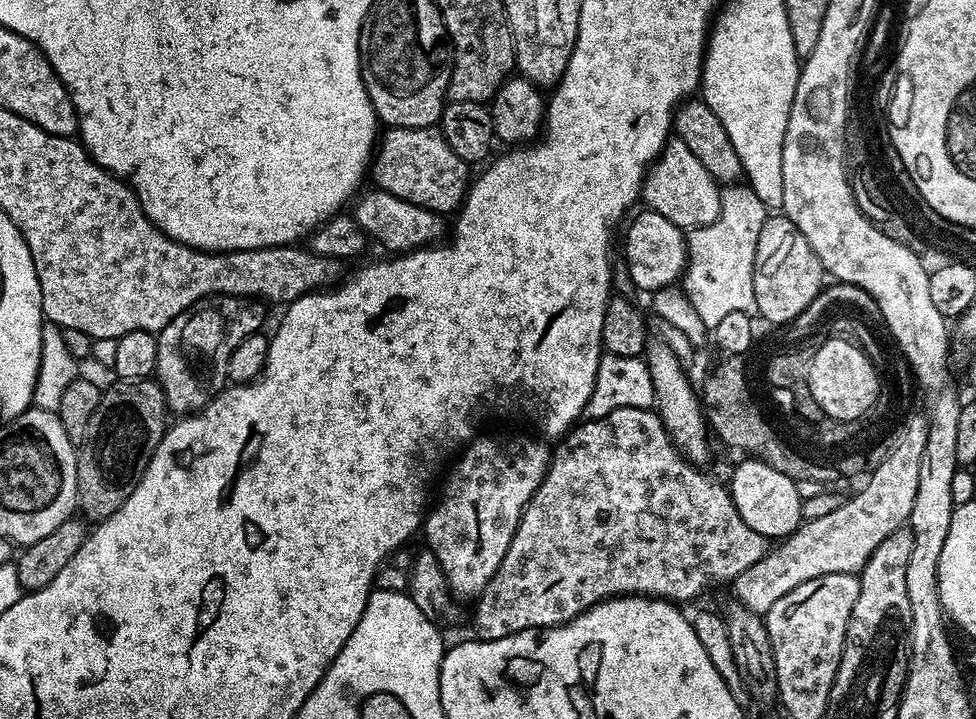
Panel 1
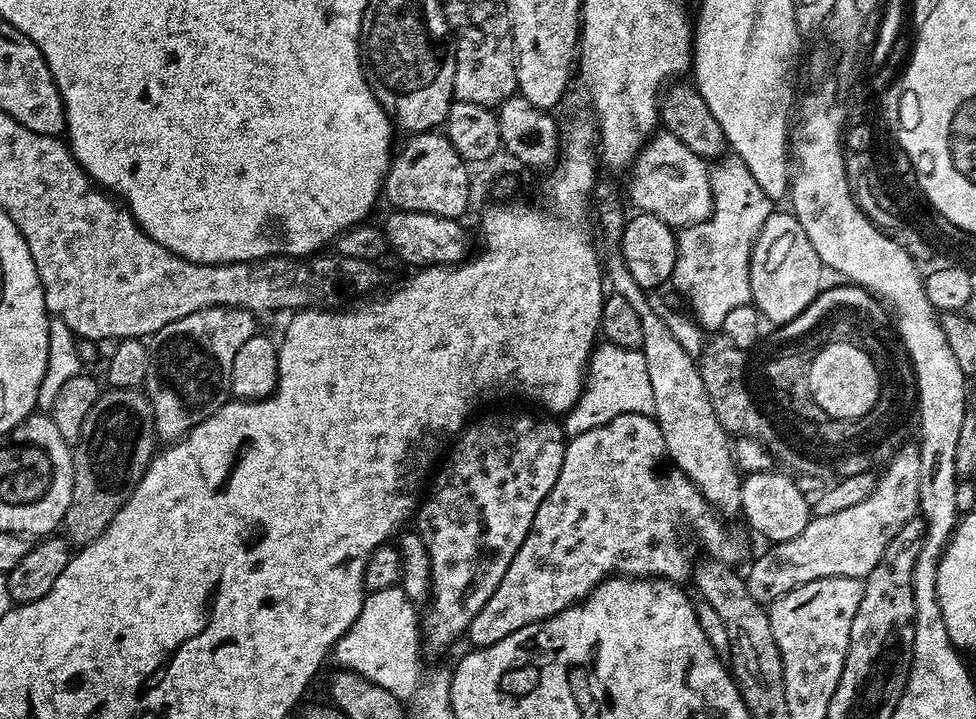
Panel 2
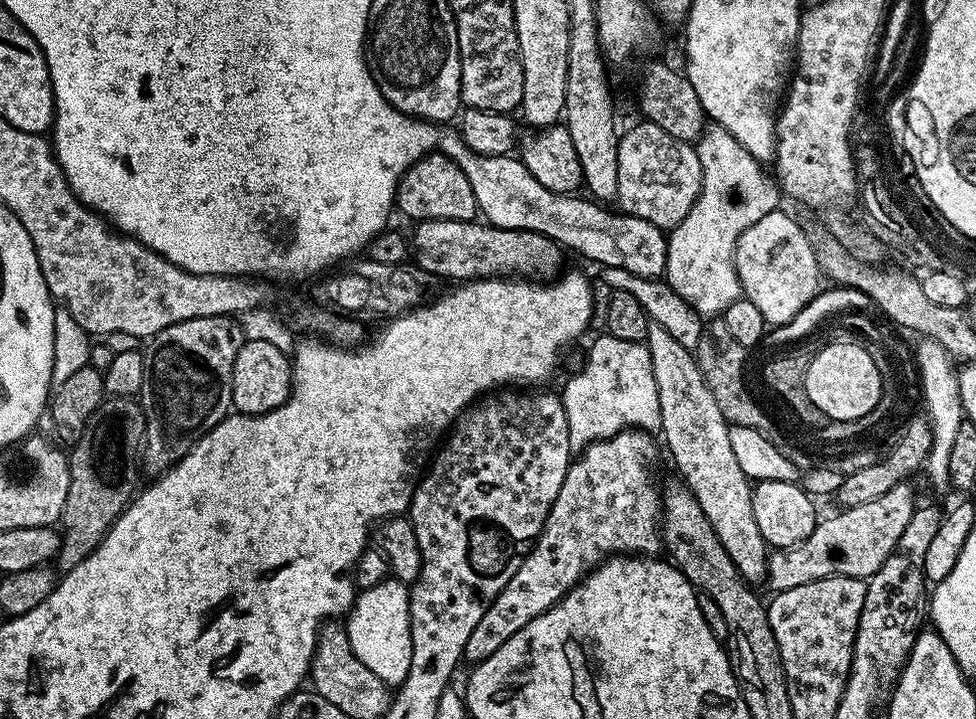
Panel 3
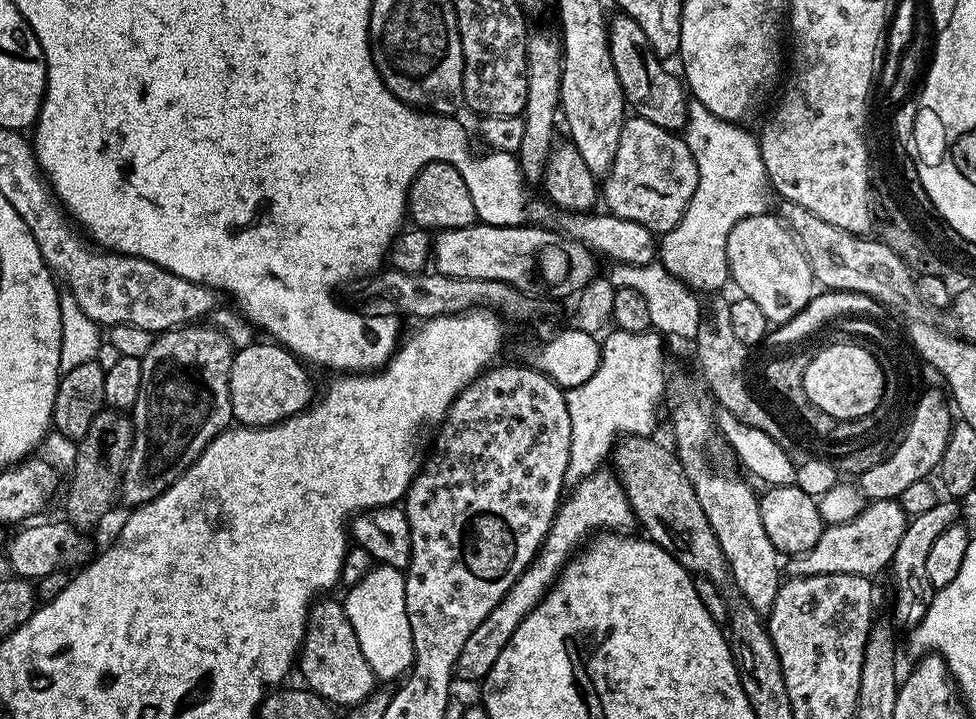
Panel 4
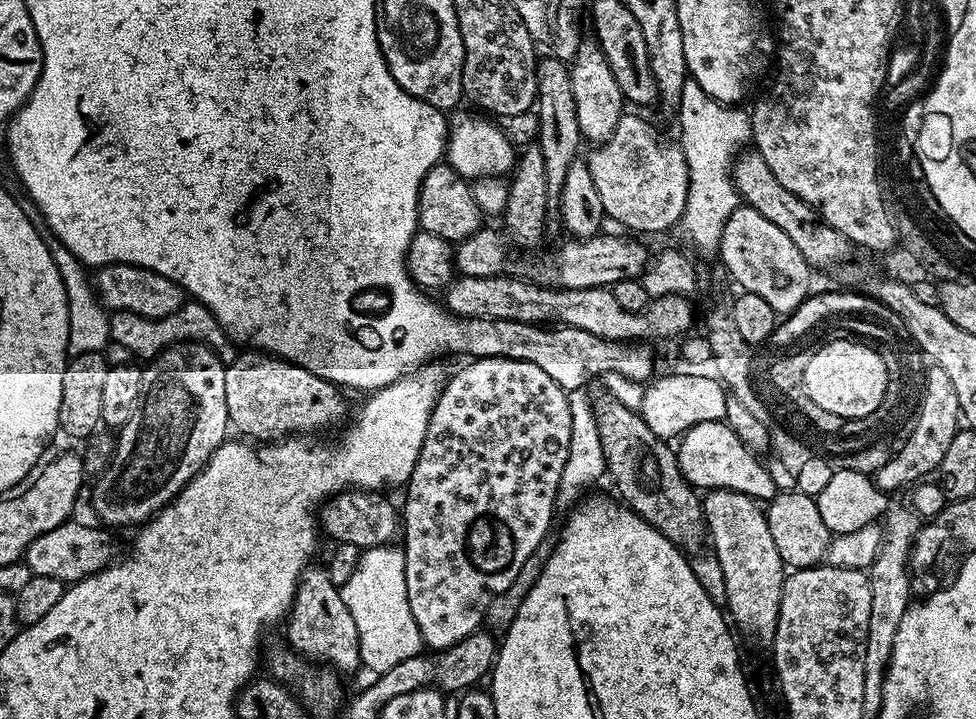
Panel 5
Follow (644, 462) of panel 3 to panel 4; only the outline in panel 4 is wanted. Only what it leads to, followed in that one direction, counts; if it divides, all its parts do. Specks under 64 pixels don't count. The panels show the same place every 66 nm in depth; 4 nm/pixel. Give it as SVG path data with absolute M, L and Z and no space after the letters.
M599 470L573 487L557 509L556 518L550 526L548 536L540 551L536 553L535 559L528 565L528 569L518 577L514 586L510 586L510 590L500 599L498 606L490 610L482 626L478 626L478 630L474 630L470 638L466 638L466 646L462 646L456 659L455 675L459 679L461 676L464 680L483 681L484 677L490 674L494 662L498 662L498 654L502 654L506 642L510 642L514 630L518 630L522 618L526 618L526 614L530 614L530 610L534 610L534 606L538 606L538 602L544 599L544 595L559 580L560 573L568 565L569 560L585 547L586 541L593 535L594 530L623 533L631 529L628 527L633 524L632 506L626 498L624 488L620 485L620 479L617 478L615 471Z

